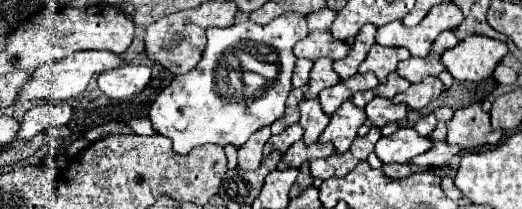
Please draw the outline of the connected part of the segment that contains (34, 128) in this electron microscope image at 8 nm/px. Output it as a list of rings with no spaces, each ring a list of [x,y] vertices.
[[[66,101],[36,105],[34,109],[26,111],[26,115],[20,123],[18,139],[28,141],[40,131],[46,131],[50,127],[62,127],[70,121],[70,115],[72,115],[72,107]]]

